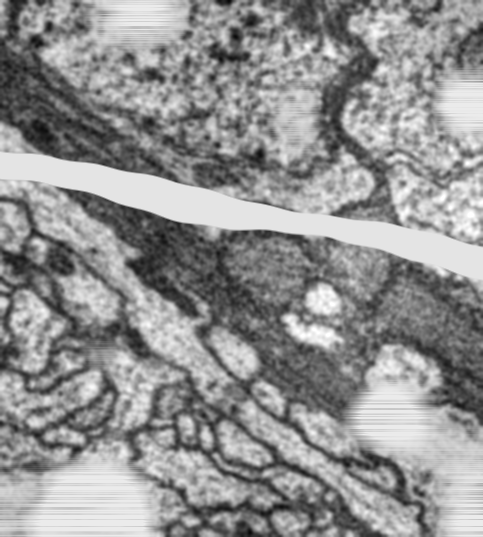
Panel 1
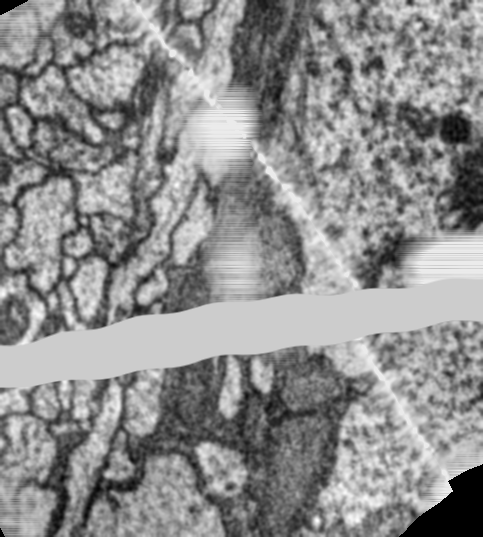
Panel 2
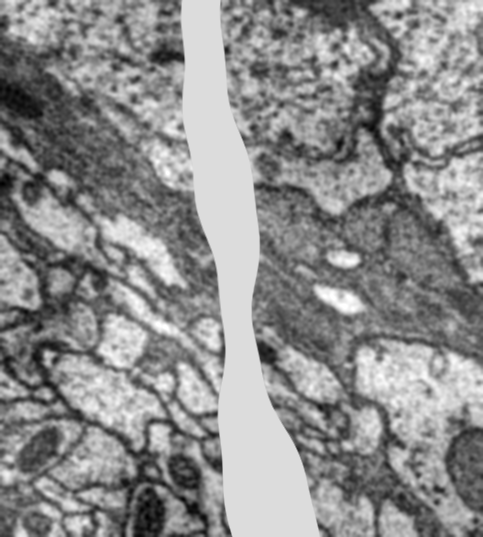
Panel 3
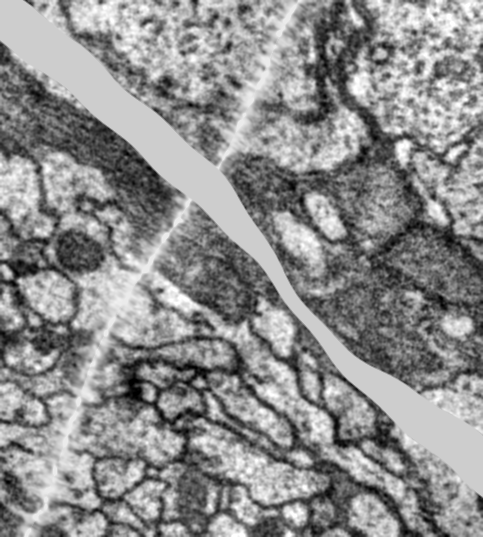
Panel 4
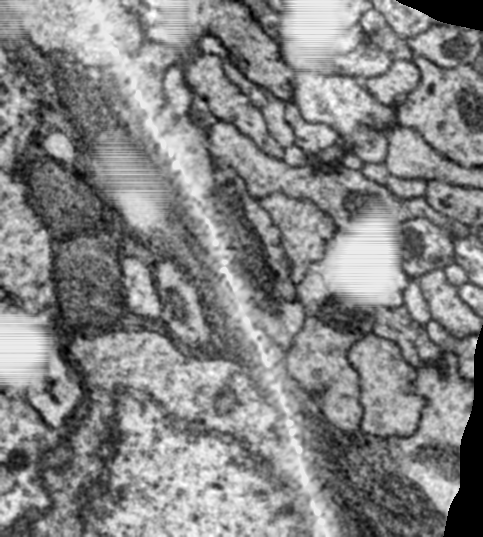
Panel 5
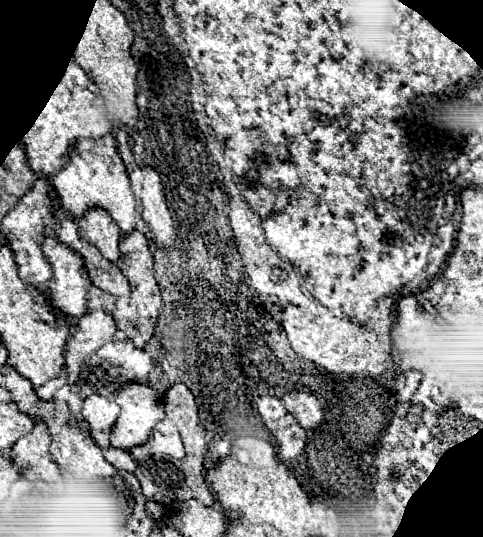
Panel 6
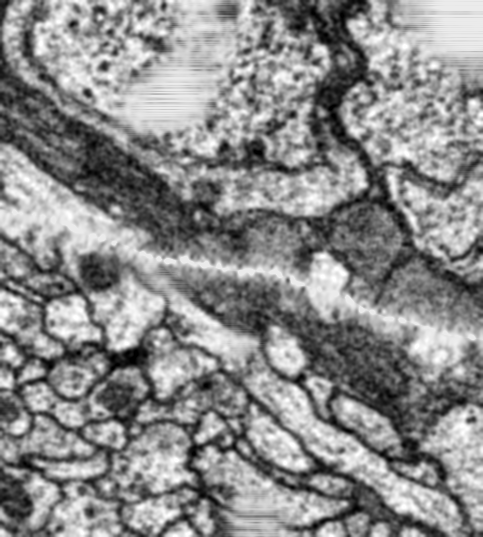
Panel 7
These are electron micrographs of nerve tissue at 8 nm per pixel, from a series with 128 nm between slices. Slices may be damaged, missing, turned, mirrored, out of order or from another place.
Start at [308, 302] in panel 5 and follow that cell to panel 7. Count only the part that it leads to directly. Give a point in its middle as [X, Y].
[119, 302]

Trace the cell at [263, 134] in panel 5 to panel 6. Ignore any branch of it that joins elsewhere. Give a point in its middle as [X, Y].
[142, 408]

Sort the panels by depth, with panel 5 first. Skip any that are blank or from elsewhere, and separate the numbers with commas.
5, 4, 7, 1, 2, 3, 6

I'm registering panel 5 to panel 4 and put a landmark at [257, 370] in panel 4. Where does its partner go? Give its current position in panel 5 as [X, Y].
[224, 143]

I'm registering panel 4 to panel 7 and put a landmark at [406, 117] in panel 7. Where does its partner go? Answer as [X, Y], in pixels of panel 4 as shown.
[420, 88]

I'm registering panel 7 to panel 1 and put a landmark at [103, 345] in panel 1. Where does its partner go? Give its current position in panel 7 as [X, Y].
[137, 343]

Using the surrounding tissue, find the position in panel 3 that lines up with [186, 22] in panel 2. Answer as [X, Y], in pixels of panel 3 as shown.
[3, 180]

